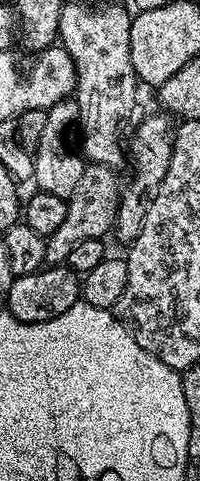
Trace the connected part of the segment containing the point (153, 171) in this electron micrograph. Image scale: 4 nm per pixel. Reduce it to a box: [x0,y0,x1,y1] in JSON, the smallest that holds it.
[113,112,177,244]

